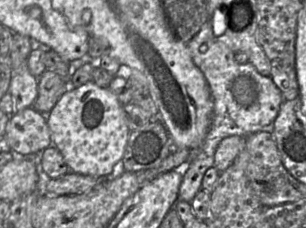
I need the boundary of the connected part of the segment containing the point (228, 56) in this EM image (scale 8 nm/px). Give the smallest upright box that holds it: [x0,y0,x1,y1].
[178,20,284,203]

